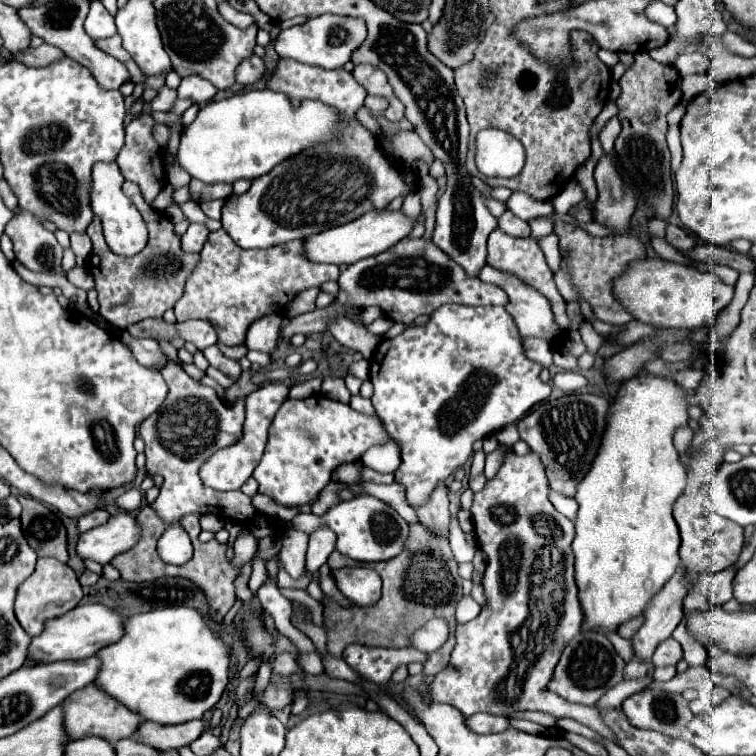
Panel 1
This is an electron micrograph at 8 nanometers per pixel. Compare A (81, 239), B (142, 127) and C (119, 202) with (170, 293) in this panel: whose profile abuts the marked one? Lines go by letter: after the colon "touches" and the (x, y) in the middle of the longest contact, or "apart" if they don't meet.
A: touches (91, 247)
B: touches (139, 190)
C: touches (142, 219)

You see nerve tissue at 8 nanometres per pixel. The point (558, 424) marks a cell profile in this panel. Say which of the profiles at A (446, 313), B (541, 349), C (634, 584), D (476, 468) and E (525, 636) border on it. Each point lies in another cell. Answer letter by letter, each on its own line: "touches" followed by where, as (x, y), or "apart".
A: touches (531, 409)
B: apart
C: touches (598, 448)
D: apart
E: touches (543, 466)

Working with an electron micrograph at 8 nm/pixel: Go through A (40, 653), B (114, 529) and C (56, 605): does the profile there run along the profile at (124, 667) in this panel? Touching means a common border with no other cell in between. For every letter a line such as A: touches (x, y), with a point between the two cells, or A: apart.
A: touches (115, 641)
B: apart
C: apart

